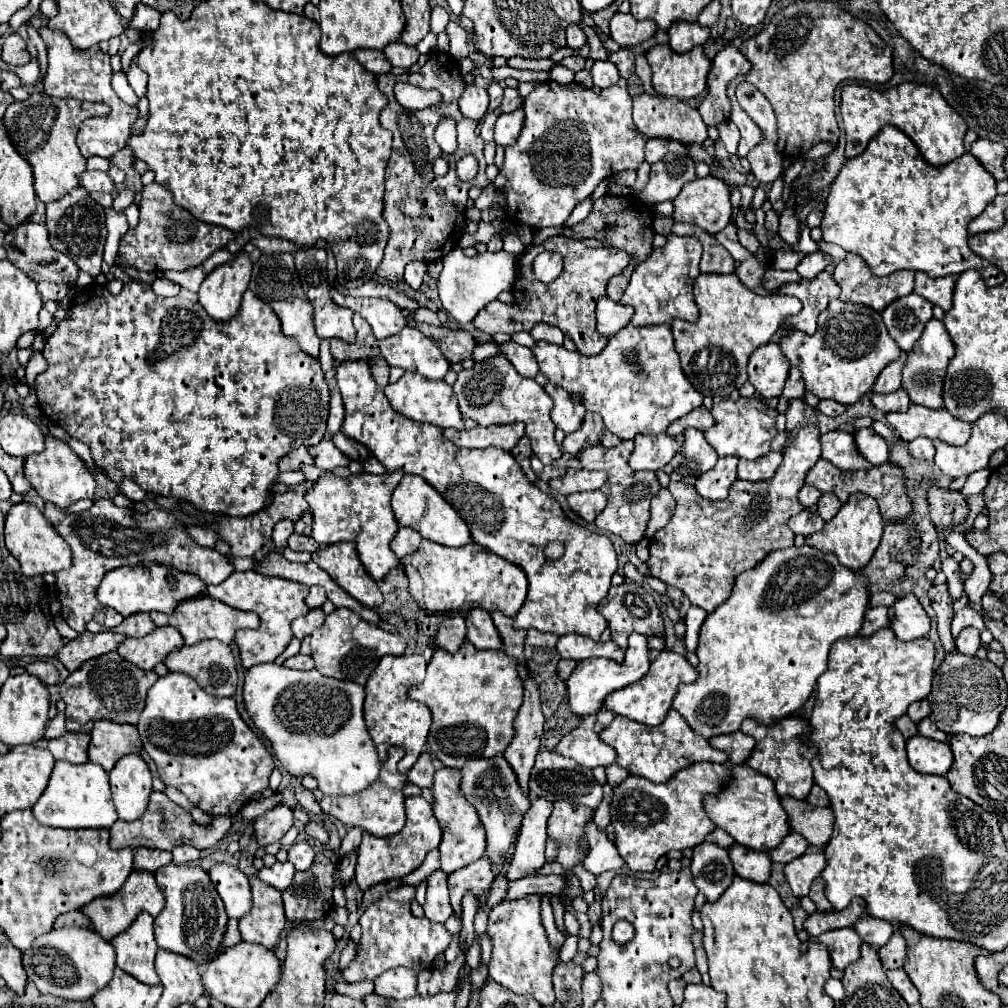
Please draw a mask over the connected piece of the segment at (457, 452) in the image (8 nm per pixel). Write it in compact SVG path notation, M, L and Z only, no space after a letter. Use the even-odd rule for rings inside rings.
M366 360L340 362L336 366L336 380L338 380L338 388L342 394L344 406L346 406L342 434L364 444L380 460L380 464L386 466L388 472L402 470L404 474L422 476L466 520L466 524L472 532L472 542L480 544L482 548L498 554L500 558L504 558L508 562L518 564L526 572L528 582L530 582L528 596L526 596L526 602L522 604L520 612L514 616L514 628L524 628L524 630L536 628L536 630L552 632L558 636L574 632L574 634L588 636L592 640L600 638L600 634L604 632L604 628L608 624L606 624L604 616L598 614L596 606L606 596L606 592L610 588L610 578L618 568L616 552L614 552L614 546L608 536L594 534L594 532L578 526L576 522L568 520L554 496L542 492L530 480L526 480L526 474L522 472L522 468L518 466L518 462L514 460L514 456L510 452L506 452L502 448L482 448L482 450L458 448L448 438L444 438L442 430L436 428L434 424L414 422L410 418L398 414L396 410L392 410L382 388L376 386ZM550 542L564 544L562 558L558 558L558 560L546 558L544 548Z

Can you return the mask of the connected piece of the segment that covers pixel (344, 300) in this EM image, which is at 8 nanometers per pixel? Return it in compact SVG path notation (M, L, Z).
M332 290L332 300L342 308L350 308L356 314L360 314L372 326L372 332L376 338L398 334L406 326L406 318L402 316L402 310L392 302L386 302L380 298L344 296L336 290Z

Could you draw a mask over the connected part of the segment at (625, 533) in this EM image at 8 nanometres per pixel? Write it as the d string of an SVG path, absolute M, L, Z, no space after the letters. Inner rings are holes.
M632 440L622 442L616 448L604 448L604 446L584 448L582 454L578 456L578 460L582 458L582 468L586 468L586 470L604 470L608 474L608 482L600 488L604 492L604 496L608 498L608 504L596 516L594 524L600 530L608 530L608 532L620 536L628 544L636 544L642 540L646 524L650 520L650 502L662 490L662 486L654 472L634 472L628 466L630 452L632 452Z

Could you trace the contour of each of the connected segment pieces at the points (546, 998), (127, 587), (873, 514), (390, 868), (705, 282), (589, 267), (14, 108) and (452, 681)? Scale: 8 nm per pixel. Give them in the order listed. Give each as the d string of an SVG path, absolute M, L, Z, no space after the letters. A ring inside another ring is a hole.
M530 894L520 900L510 900L494 906L488 916L488 930L486 934L492 940L492 958L488 964L490 978L510 988L518 994L530 994L542 1006L552 1004L554 988L552 988L552 970L554 970L554 956L542 926L540 918L542 896Z
M150 564L150 566L134 566L134 568L116 568L106 572L106 576L102 578L96 590L96 598L100 600L102 606L110 606L126 618L136 612L152 612L152 610L170 614L176 604L194 598L204 590L206 586L202 584L202 580L198 580L198 576L190 576L172 566Z
M856 492L848 498L846 504L842 504L840 512L832 520L828 520L820 532L806 536L806 544L818 550L834 552L844 566L852 570L860 570L870 562L874 550L878 548L882 528L884 528L884 520L880 516L878 502L874 502L872 496L864 496L862 492Z
M410 796L406 798L406 824L404 828L388 838L378 838L368 832L362 834L362 842L358 846L358 860L356 860L356 882L362 890L380 884L384 880L392 878L404 878L406 874L414 872L424 856L438 848L442 840L442 828L438 826L438 820L432 814L430 802L426 802L422 796Z
M700 274L694 280L694 300L700 310L698 322L676 318L670 324L676 350L690 384L702 396L718 394L722 398L728 398L732 390L738 390L748 380L746 364L750 354L776 334L786 316L802 310L802 302L792 296L754 294L738 280L736 274Z
M552 236L552 238L544 240L540 246L530 248L528 252L520 254L518 280L512 288L512 296L514 296L512 308L498 308L498 304L488 304L474 318L474 326L486 334L496 334L496 332L514 334L514 332L522 332L522 330L530 332L534 324L546 322L546 324L558 326L566 336L570 336L576 342L578 352L582 352L586 356L594 356L598 352L602 352L602 348L606 346L606 340L608 340L606 336L602 336L596 330L596 316L594 316L596 302L598 302L598 298L602 298L606 294L608 280L612 276L616 276L618 272L622 272L622 268L626 268L628 262L630 262L630 256L626 256L626 252L622 252L610 244L604 244L600 240L594 240L594 238L572 240L566 236ZM542 250L554 250L564 256L564 270L550 284L536 280L534 272L532 272L532 260Z
M30 94L28 100L14 102L4 114L6 132L16 152L32 166L36 196L48 204L64 198L78 186L78 172L86 170L86 158L78 152L76 134L82 120L106 116L110 108L106 104L82 102L74 98L52 98L46 94Z
M464 642L456 654L442 652L436 648L430 664L428 674L422 684L410 690L414 700L424 702L432 712L432 728L428 734L428 744L432 754L448 768L462 768L466 760L476 758L494 758L496 754L504 752L510 740L516 736L514 720L524 700L524 682L516 672L516 660L506 656L502 650L476 650L470 642Z

